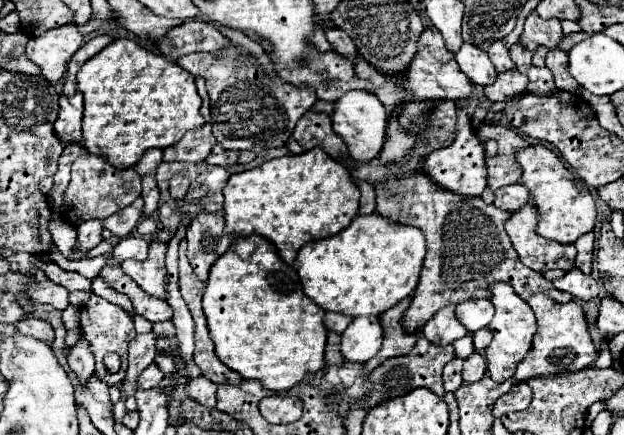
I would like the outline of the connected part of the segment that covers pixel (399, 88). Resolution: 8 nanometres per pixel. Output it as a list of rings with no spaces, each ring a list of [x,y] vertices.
[[[425,30],[421,34],[421,38],[417,40],[417,52],[401,74],[395,74],[395,76],[383,74],[363,58],[359,58],[359,62],[355,64],[355,72],[361,78],[373,80],[375,94],[381,100],[381,104],[387,108],[393,108],[405,100],[407,102],[409,100],[461,100],[471,96],[469,78],[459,70],[455,56],[445,48],[443,36],[437,30]]]

